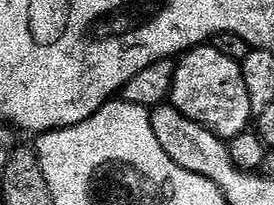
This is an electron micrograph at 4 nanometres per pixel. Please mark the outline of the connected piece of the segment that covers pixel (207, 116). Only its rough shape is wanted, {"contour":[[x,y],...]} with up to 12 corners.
{"contour":[[214,44],[176,62],[170,105],[225,140],[254,118]]}

